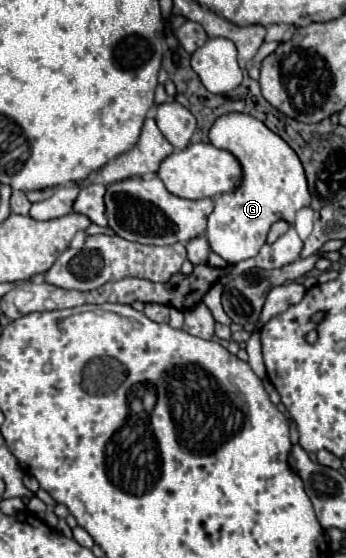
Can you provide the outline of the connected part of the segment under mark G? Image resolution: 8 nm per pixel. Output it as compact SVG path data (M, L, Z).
M242 112L222 114L208 130L208 138L216 148L232 152L244 170L240 188L214 198L214 210L206 228L210 248L228 264L234 264L258 254L276 220L292 224L296 212L310 206L310 192L296 152L258 118Z

